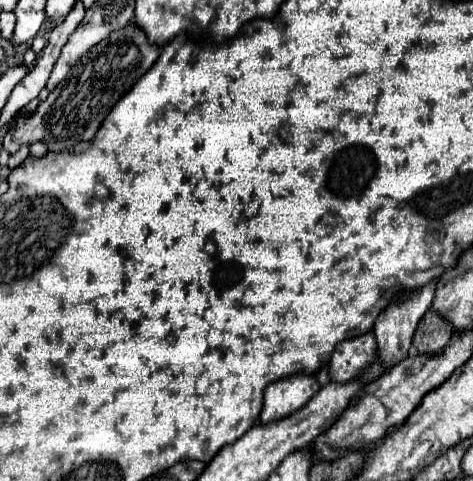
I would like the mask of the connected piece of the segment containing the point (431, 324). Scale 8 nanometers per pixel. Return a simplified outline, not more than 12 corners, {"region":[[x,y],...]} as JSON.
{"region":[[428,309],[412,345],[436,353],[448,345],[452,327]]}

